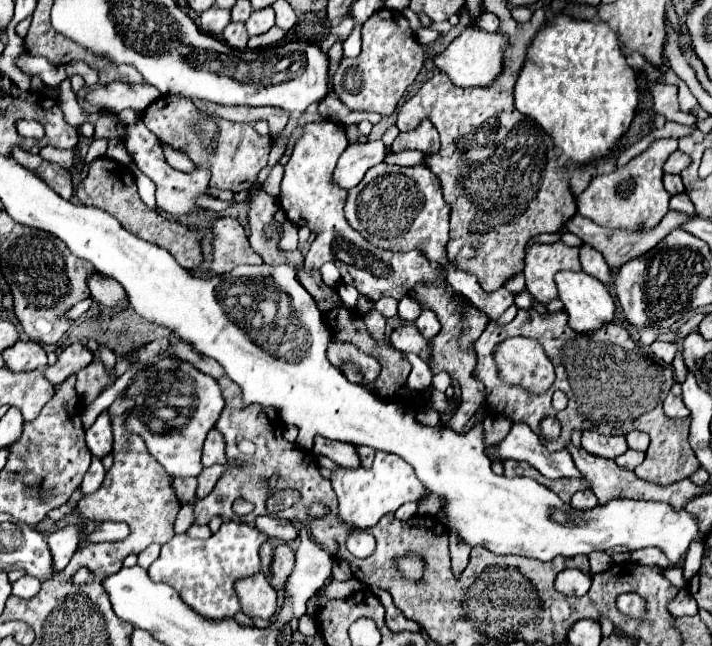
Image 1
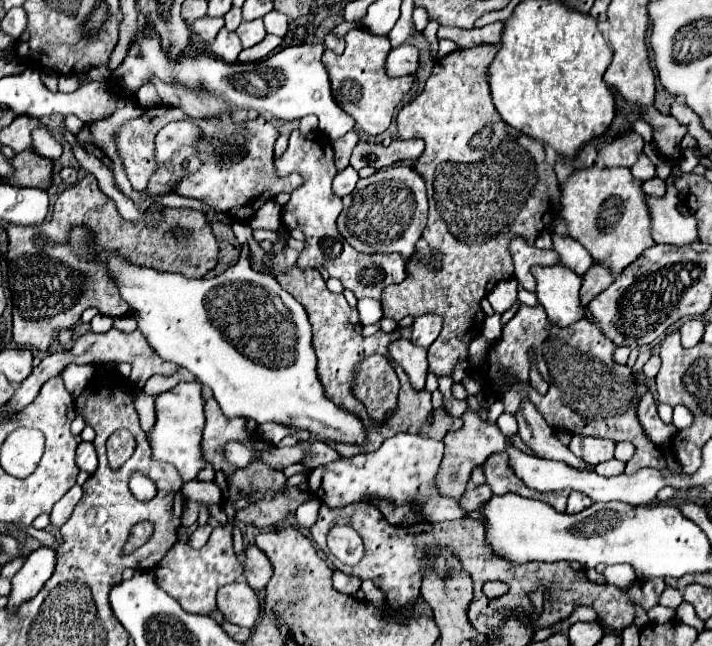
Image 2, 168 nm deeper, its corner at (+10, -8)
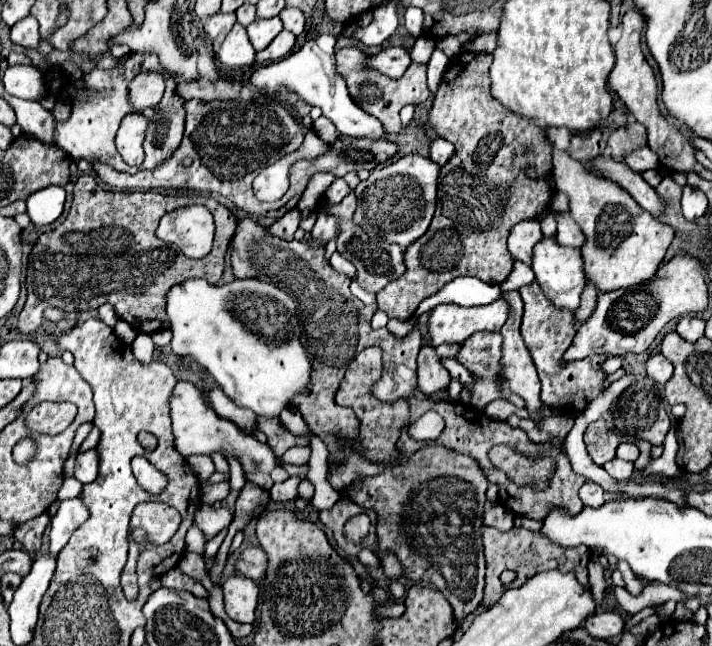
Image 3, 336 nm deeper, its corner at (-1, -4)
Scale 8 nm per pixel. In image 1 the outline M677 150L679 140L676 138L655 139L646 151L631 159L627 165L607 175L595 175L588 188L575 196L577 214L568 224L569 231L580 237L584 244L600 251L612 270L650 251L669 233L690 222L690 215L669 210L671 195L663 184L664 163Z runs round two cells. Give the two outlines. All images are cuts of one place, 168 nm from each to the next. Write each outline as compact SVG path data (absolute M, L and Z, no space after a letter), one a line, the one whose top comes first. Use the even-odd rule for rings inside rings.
M676 138L655 139L646 151L631 159L627 165L616 168L607 175L595 175L588 188L575 196L577 214L610 229L653 229L669 211L671 195L663 184L663 166L677 150L679 140Z
M669 210L667 211L662 221L656 225L653 229L640 229L638 231L630 231L628 229L610 229L608 227L602 227L592 220L576 214L573 219L570 220L568 227L571 233L575 233L577 237L582 239L583 243L589 245L593 249L597 249L602 253L606 262L609 263L610 268L616 269L624 265L635 257L643 255L654 246L658 246L659 243L665 240L665 237L669 236L669 233L683 228L685 223L690 222L691 216L681 211Z

